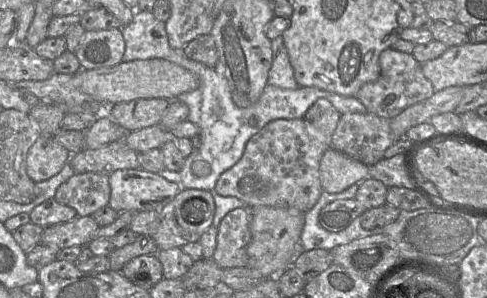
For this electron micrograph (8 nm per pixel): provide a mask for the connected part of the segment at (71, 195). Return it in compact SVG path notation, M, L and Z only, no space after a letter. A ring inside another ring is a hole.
M94 172L75 173L58 187L54 199L75 209L78 216L91 216L109 204L108 176Z

